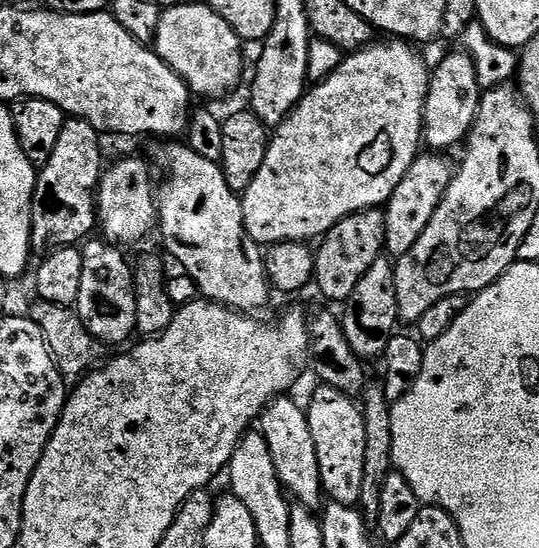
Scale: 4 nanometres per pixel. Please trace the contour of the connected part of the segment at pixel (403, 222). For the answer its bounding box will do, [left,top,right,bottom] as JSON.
[383,153,453,257]

